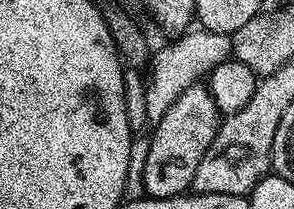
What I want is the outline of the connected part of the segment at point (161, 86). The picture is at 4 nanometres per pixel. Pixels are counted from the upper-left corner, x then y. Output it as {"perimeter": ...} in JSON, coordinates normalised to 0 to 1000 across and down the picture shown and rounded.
{"perimeter":[[[636,144],[616,172],[582,187],[578,215],[544,234],[541,249],[534,234],[507,292],[503,378],[497,383],[497,483],[503,488],[497,545],[514,579],[537,579],[565,541],[571,507],[599,488],[599,469],[636,411],[684,388],[728,325],[786,282],[789,191],[772,158],[660,148]]]}

